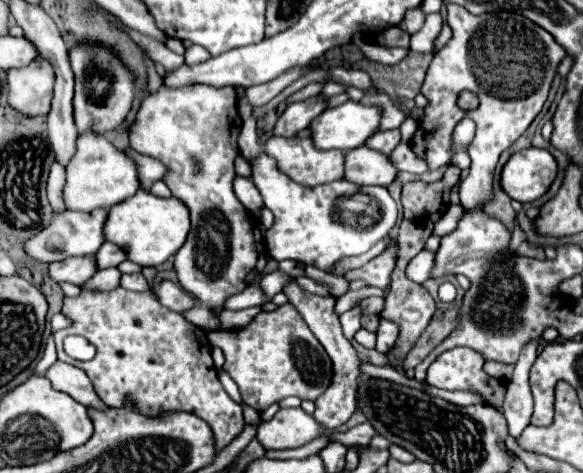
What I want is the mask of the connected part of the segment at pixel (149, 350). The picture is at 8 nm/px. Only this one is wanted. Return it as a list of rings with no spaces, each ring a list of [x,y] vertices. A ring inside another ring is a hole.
[[[82,288],[80,296],[76,298],[64,298],[62,310],[66,318],[72,320],[72,324],[64,330],[54,332],[54,342],[58,350],[58,360],[72,364],[76,368],[82,368],[88,378],[94,384],[96,394],[104,400],[106,406],[110,408],[122,408],[126,402],[132,402],[136,412],[144,416],[162,416],[164,412],[190,412],[200,418],[212,428],[214,432],[214,444],[216,452],[226,448],[244,428],[244,416],[242,416],[242,406],[238,406],[222,388],[218,380],[218,372],[214,370],[212,356],[210,356],[210,344],[206,340],[206,332],[190,324],[182,314],[176,314],[168,308],[164,308],[158,298],[154,296],[154,290],[146,292],[132,292],[126,288],[116,288],[110,292],[92,292],[88,288]],[[70,334],[84,336],[90,340],[98,352],[94,360],[90,362],[80,362],[72,360],[64,348],[62,340]]]

